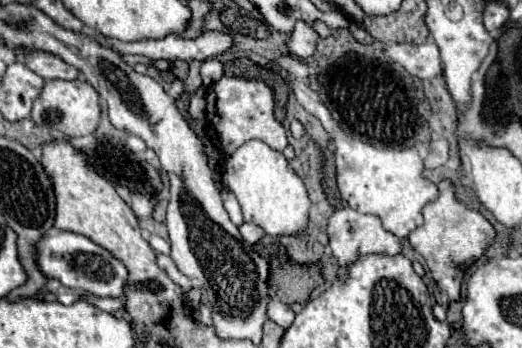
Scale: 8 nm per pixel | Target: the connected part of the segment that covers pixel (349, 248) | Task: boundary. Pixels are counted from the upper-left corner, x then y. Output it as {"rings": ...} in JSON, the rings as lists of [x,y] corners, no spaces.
{"rings":[[[344,207],[332,213],[332,217],[328,219],[328,239],[330,239],[332,253],[340,265],[340,277],[346,277],[346,265],[350,261],[356,261],[366,253],[390,253],[390,255],[400,253],[400,239],[390,231],[386,231],[376,215],[358,213],[356,209],[350,209],[350,207]]]}

